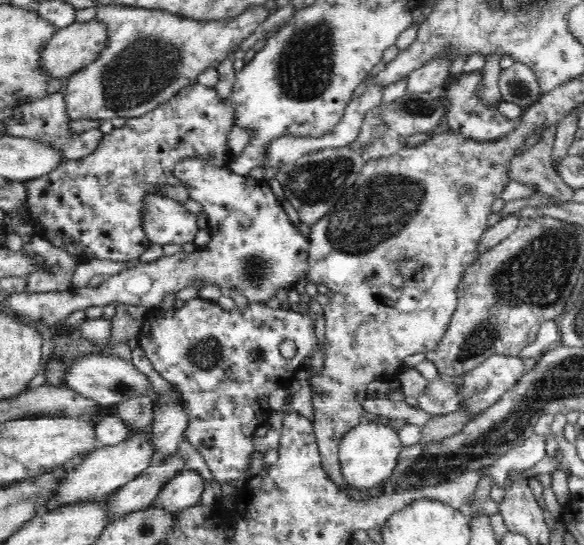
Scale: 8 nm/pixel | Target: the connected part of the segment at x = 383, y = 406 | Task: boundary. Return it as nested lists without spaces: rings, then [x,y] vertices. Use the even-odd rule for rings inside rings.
[[[367,397],[362,403],[362,408],[365,409],[366,413],[372,413],[372,415],[386,417],[390,420],[406,421],[406,423],[414,423],[420,427],[434,418],[426,415],[426,412],[419,408],[411,407],[404,401],[394,401],[394,399],[387,397],[382,399]]]

